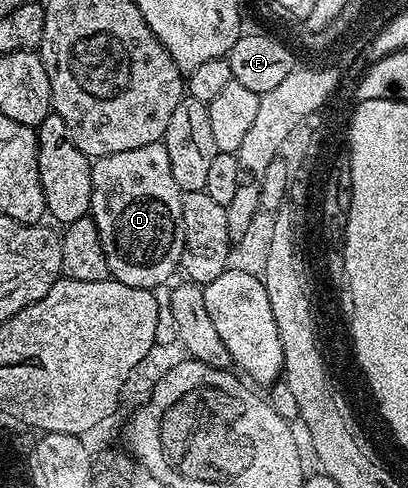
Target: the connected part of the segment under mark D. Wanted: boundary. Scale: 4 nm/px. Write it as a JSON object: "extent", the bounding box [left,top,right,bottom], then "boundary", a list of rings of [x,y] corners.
{"extent":[89,142,183,290],"boundary":[[[162,142],[144,144],[144,148],[132,148],[129,152],[116,152],[112,156],[97,159],[92,165],[92,204],[89,217],[93,218],[100,232],[100,244],[106,253],[110,278],[132,288],[154,290],[162,286],[182,261],[182,217],[180,204],[183,191],[172,180],[172,164],[168,164],[168,152]]]}

